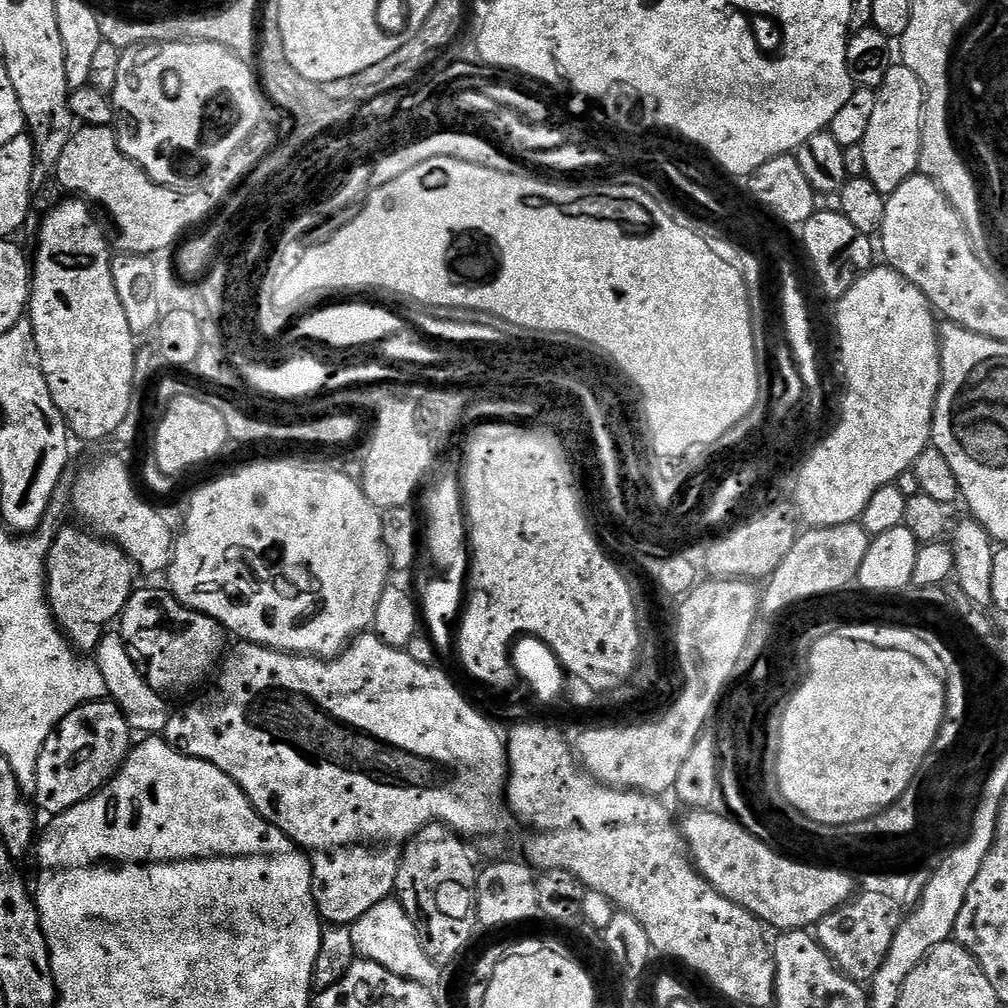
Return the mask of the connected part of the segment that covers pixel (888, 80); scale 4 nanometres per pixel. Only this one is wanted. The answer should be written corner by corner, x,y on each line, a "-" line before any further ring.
902,62
893,63
888,69
882,86
876,92
874,115
866,130
864,143
860,145
862,154
866,154
864,175
878,186
878,190
890,194
902,186
911,176
917,175
920,166
920,139
924,125
924,87
914,74

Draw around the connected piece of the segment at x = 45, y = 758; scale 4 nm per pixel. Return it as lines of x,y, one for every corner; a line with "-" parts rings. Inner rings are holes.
111,699
96,700
92,704
84,704
81,708
76,708
70,714
66,714
66,718
62,718
60,725
50,734
50,738
46,738
46,746
42,746
42,754
38,754
35,807
41,813
42,811
48,812
47,815
53,817
60,812
70,810
83,800
89,800
119,772
133,744
134,733
128,726
124,711

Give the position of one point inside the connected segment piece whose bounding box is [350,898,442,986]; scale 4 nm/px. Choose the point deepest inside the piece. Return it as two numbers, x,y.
384,934

